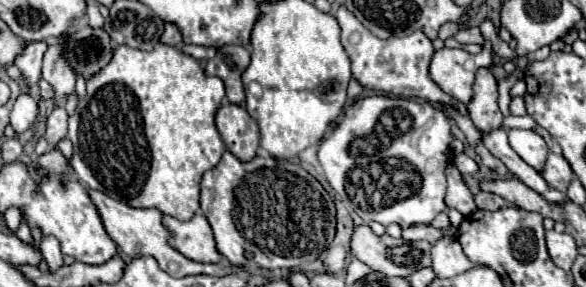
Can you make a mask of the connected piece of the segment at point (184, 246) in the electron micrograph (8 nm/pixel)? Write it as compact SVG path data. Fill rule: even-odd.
M195 213L189 221L179 221L171 215L163 215L163 225L169 231L169 245L183 253L191 261L219 263L221 253L215 247L209 221L203 213Z

